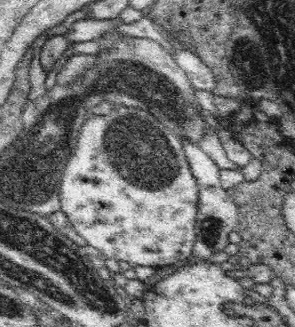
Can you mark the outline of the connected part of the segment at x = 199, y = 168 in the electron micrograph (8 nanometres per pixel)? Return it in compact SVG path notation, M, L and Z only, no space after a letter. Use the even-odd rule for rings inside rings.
M181 138L185 156L187 157L190 169L200 187L219 187L218 164L195 142L188 138Z

